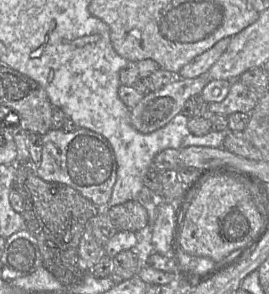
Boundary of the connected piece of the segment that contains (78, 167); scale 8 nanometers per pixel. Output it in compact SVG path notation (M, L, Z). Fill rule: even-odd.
M85 128L74 132L50 130L42 136L42 158L36 174L46 182L65 184L80 192L101 210L107 208L117 179L117 161L110 142Z

